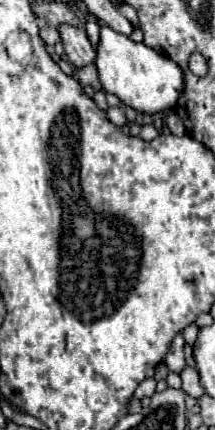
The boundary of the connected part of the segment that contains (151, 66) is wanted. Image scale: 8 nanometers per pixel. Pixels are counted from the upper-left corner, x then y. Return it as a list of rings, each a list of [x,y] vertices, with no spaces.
[[[107,25],[101,27],[95,65],[105,93],[117,95],[125,105],[147,115],[173,107],[183,91],[183,73],[177,63],[173,63],[167,55],[153,51],[145,43],[133,43],[127,35],[117,33]]]

